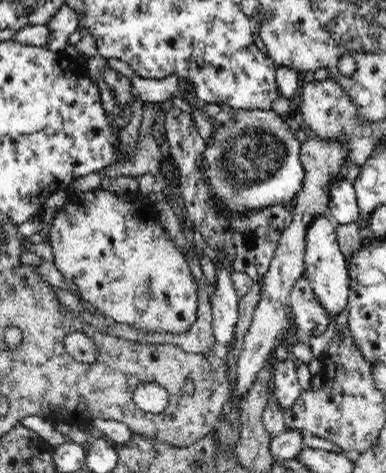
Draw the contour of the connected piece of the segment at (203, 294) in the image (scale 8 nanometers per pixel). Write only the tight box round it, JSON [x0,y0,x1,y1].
[76,250,218,353]

